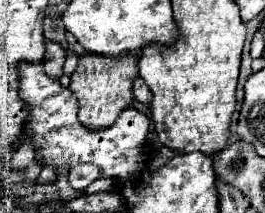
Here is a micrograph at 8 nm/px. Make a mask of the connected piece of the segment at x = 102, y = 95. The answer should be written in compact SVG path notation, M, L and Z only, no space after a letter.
M86 54L78 62L78 70L72 74L70 80L70 90L78 98L80 110L78 110L78 120L82 126L90 130L106 130L112 126L118 116L134 104L132 96L132 82L138 76L138 64L136 56L128 54L124 58L106 58L106 56L96 56L96 54Z

